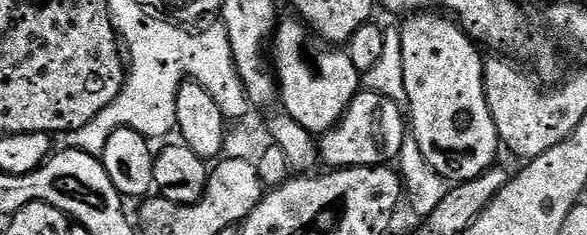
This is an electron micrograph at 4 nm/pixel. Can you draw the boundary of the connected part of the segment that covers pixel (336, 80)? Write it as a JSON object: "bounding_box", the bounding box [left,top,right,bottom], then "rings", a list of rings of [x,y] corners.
{"bounding_box":[270,19,362,134],"rings":[[[291,19],[277,23],[270,41],[270,63],[276,73],[278,100],[298,126],[313,134],[323,134],[344,117],[344,111],[361,91],[362,73],[354,70],[347,51],[321,40],[303,20]]]}

